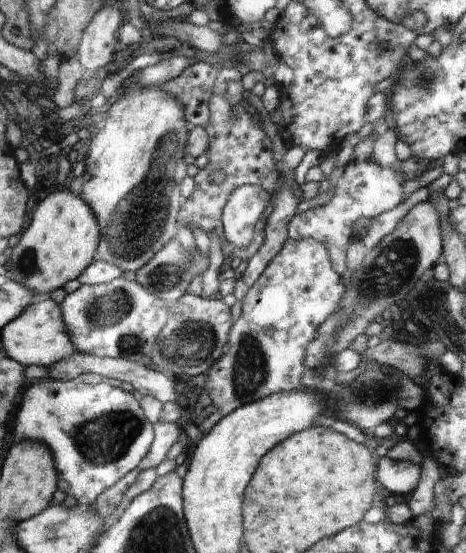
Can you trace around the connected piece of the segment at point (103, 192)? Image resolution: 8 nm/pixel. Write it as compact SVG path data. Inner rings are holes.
M144 88L116 96L103 109L109 115L106 124L90 143L86 159L86 171L82 175L81 198L92 207L101 226L101 241L96 259L114 264L121 273L134 273L144 263L150 262L167 244L176 237L176 215L181 211L178 185L186 175L182 163L190 127L185 122L180 104L158 88Z

